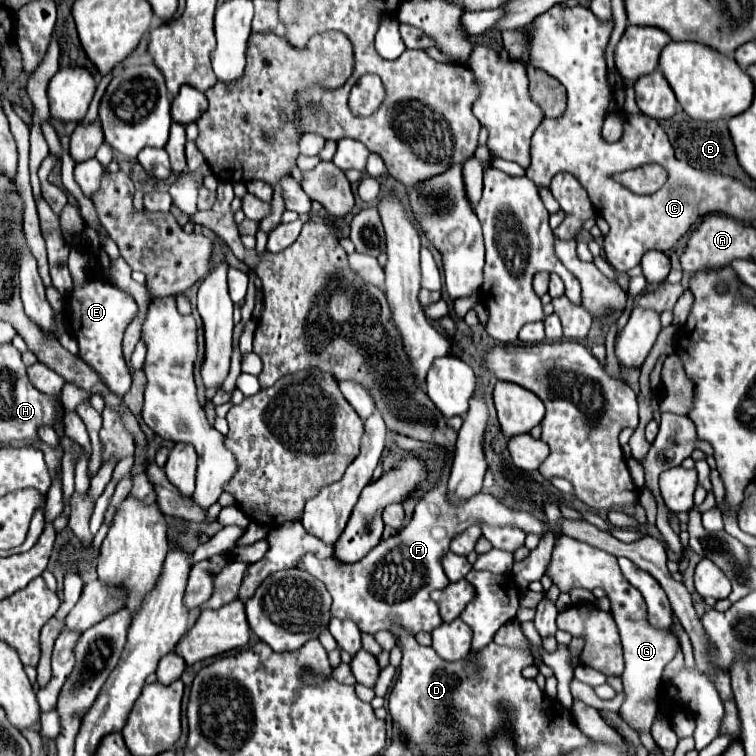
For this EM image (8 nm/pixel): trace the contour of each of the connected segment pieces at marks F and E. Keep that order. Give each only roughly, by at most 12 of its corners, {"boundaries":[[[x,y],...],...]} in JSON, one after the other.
{"boundaries":[[[447,476],[365,558],[305,554],[339,620],[375,634],[443,620],[441,558],[474,524],[543,538],[533,512],[491,494],[461,506]],[[99,276],[67,298],[79,356],[123,396],[135,300]]]}

